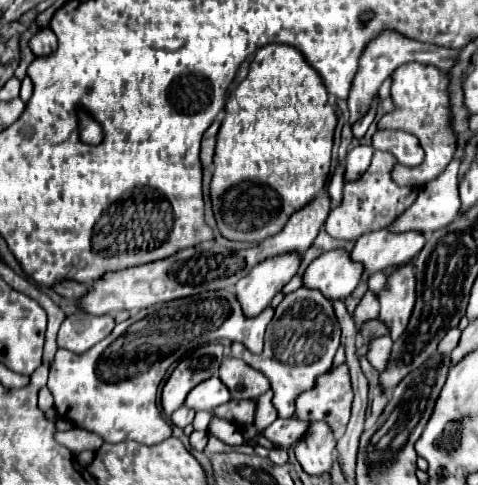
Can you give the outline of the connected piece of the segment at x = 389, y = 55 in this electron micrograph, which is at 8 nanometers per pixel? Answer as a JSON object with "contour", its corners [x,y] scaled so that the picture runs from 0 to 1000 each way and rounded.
{"contour":[[[805,60],[797,64],[797,72],[780,76],[768,97],[755,109],[755,134],[747,142],[747,159],[738,163],[730,200],[726,200],[726,221],[730,221],[730,254],[743,254],[772,221],[776,200],[793,188],[797,171],[839,134],[872,126],[885,134],[906,134],[923,146],[935,146],[952,134],[952,118],[956,118],[956,101],[931,101],[931,97],[910,97],[910,93],[889,93],[889,89],[872,89],[847,72],[835,72],[826,60]]]}

